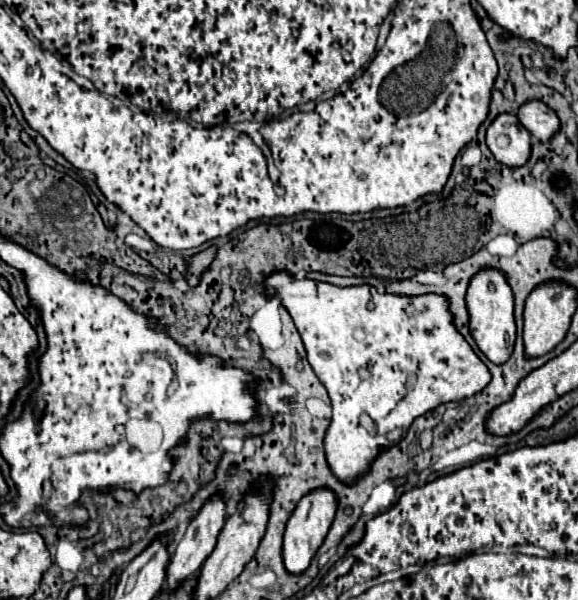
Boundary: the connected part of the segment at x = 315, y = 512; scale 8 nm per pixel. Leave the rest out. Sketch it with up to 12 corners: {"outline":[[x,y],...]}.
{"outline":[[315,489],[287,523],[283,563],[303,575],[331,527],[337,499]]}

